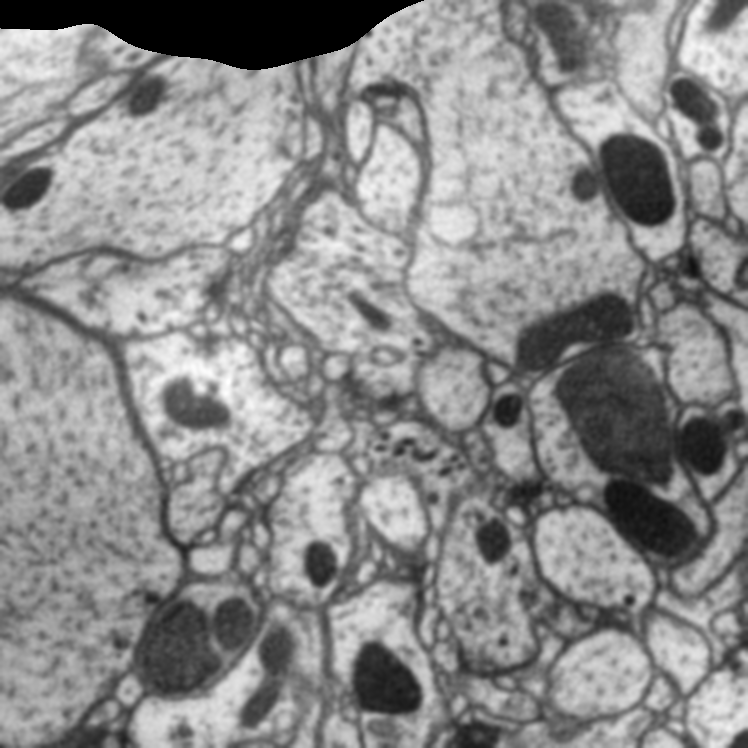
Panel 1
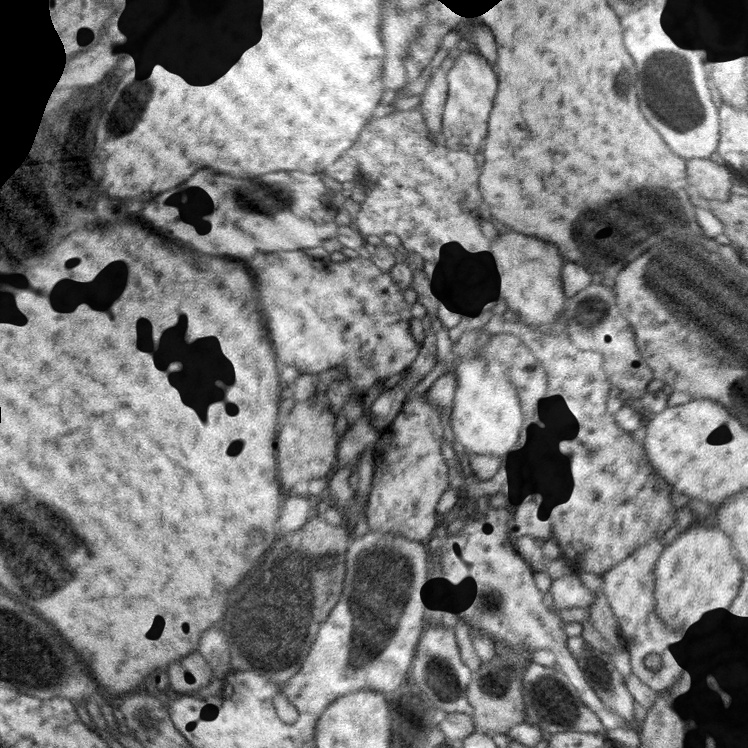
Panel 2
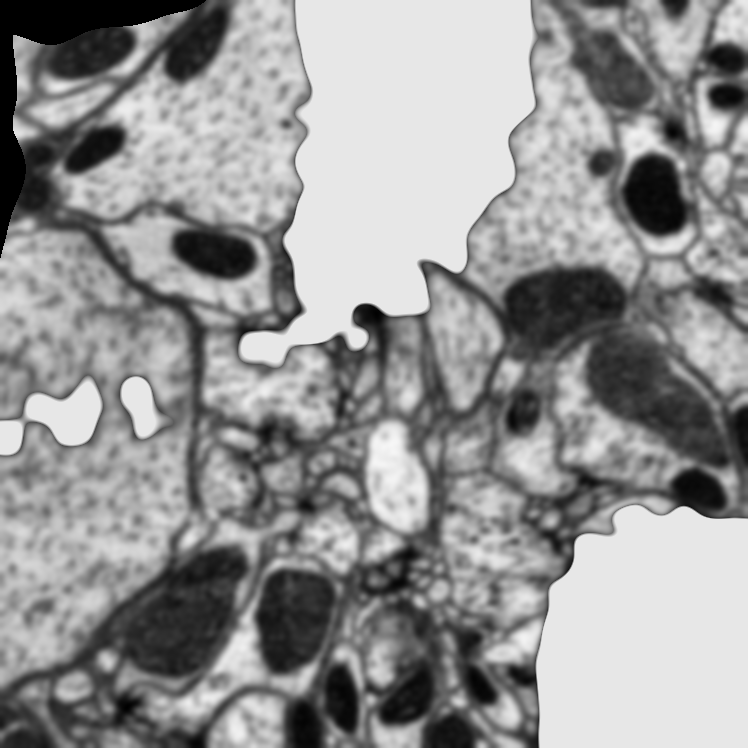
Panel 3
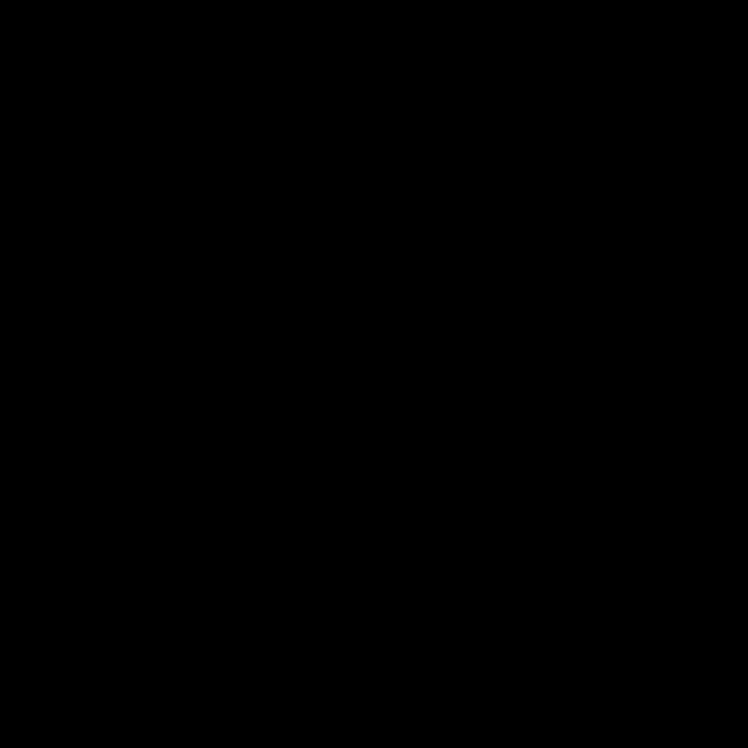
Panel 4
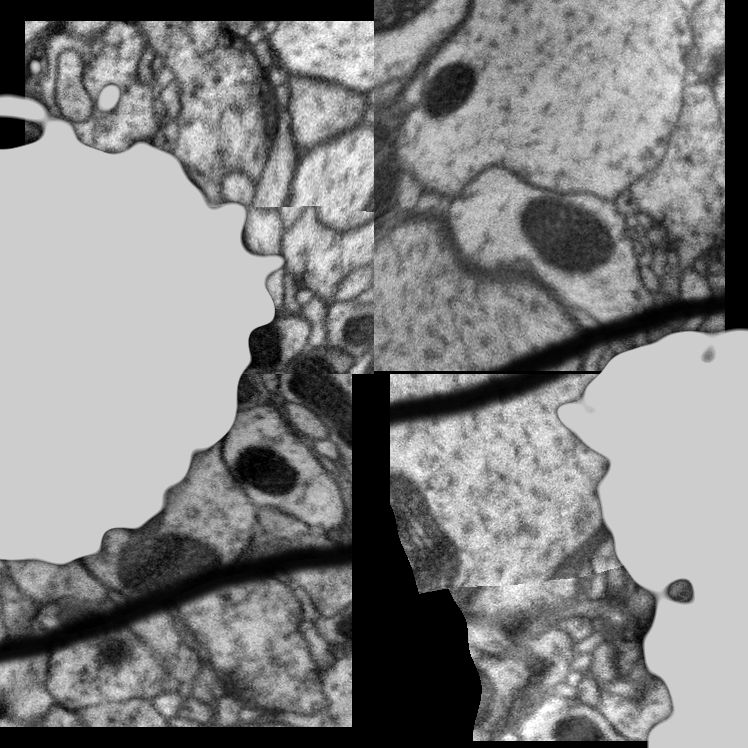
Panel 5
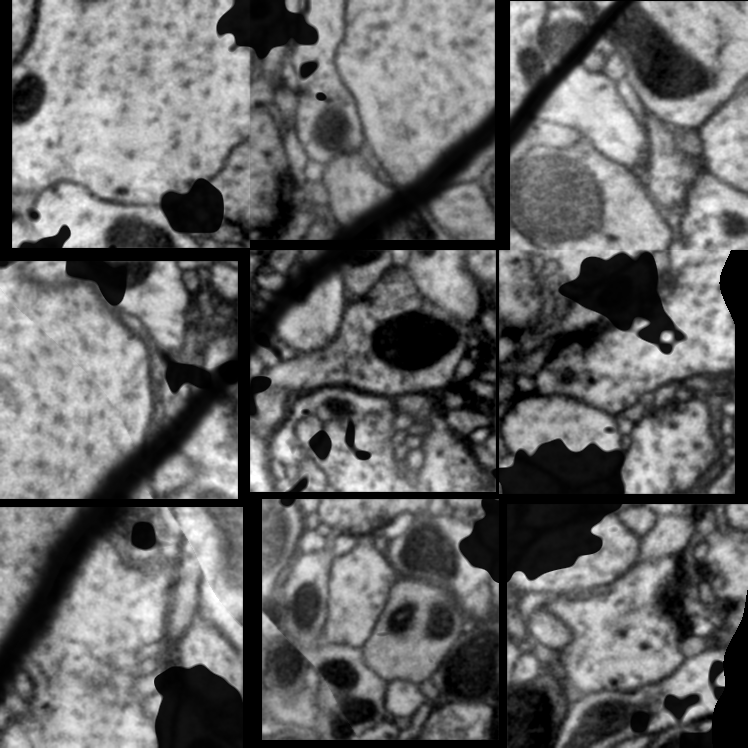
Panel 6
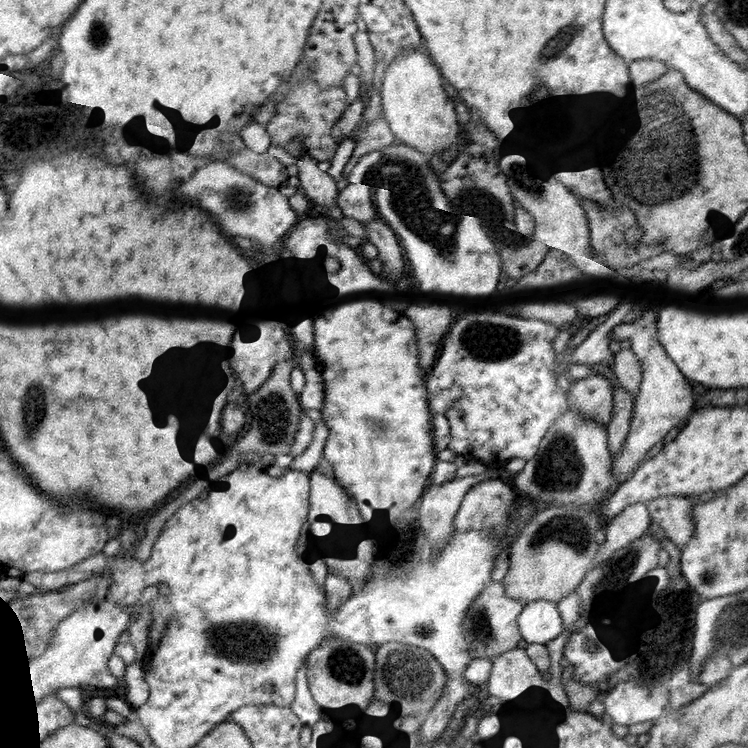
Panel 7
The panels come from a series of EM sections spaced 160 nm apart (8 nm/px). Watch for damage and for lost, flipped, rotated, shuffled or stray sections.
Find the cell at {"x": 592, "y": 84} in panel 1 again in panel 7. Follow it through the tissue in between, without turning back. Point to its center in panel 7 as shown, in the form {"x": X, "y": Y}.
{"x": 636, "y": 25}

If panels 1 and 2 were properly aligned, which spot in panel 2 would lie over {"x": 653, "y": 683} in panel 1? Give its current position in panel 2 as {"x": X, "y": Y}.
{"x": 736, "y": 602}

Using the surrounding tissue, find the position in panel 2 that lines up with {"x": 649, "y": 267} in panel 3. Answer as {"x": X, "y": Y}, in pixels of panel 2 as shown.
{"x": 688, "y": 165}

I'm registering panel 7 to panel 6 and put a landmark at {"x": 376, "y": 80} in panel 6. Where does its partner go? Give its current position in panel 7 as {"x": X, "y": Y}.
{"x": 440, "y": 6}

